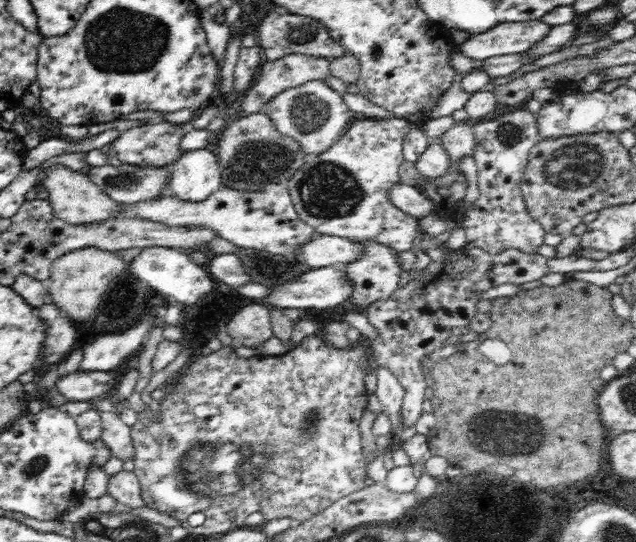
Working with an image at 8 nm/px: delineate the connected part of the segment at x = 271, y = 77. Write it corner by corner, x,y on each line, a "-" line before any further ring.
301,54
285,55
282,59
263,63
255,83
247,90
247,95
245,95
241,106
247,115
261,112
264,105
278,93
297,87
302,83
307,84
315,79
325,80
331,76
329,59

